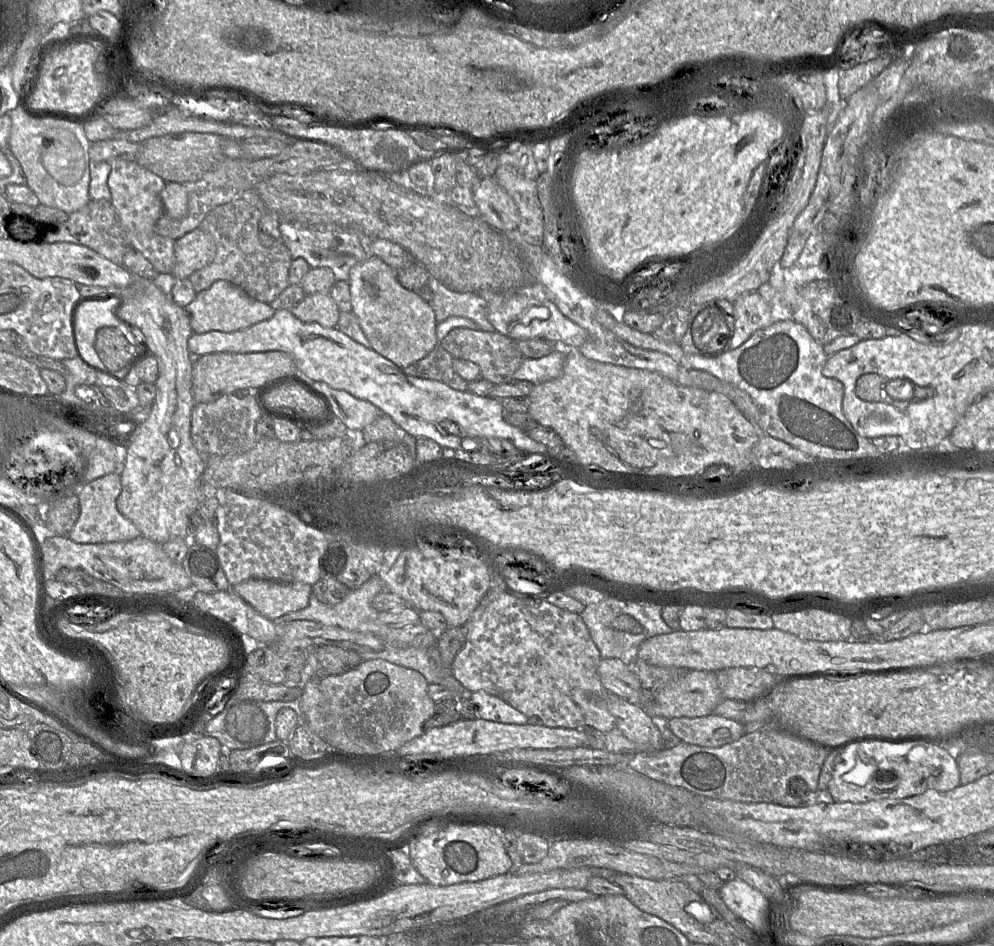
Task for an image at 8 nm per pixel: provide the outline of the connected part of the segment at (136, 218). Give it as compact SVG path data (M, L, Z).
M110 158L106 162L111 166L107 180L111 202L126 229L131 247L141 252L158 273L172 274L175 265L175 240L162 237L154 231L156 222L164 213L161 192L166 181L135 161Z

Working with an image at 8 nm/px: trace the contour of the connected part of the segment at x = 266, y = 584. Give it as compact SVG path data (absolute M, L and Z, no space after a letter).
M249 579L231 588L272 621L307 607L312 592L312 586L303 582L285 583L262 579Z

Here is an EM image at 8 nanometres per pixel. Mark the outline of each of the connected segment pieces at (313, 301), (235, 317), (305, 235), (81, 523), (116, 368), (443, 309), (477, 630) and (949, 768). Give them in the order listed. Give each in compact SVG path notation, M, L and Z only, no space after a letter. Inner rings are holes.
M324 293L306 295L290 311L303 323L317 323L330 329L337 327L340 315L337 305L329 294Z
M217 280L206 290L197 293L184 309L189 316L193 333L197 334L238 331L269 320L276 311L270 304L251 298L243 289L227 280Z
M280 221L278 228L292 260L303 258L310 268L331 269L336 281L348 282L350 269L371 256L365 246L364 237L354 230L339 227L308 227L290 221Z
M118 472L84 483L75 493L80 503L80 514L68 537L77 543L93 544L124 542L141 536L140 529L117 509L116 500L120 493L121 477Z
M87 301L75 307L73 313L73 334L78 355L92 368L123 380L134 368L134 359L145 347L139 344L131 326L118 317L118 301Z
M431 275L427 285L432 291L429 304L438 324L449 317L464 317L479 325L482 331L495 332L487 318L487 298L482 293L452 291Z
M490 590L465 624L465 637L465 645L455 656L451 664L451 672L466 693L485 691L498 696L527 717L539 718L543 725L549 728L581 729L588 727L601 733L608 733L616 728L615 717L607 708L607 690L598 674L601 655L580 614L560 609L546 599L518 598L504 591Z
M863 742L841 752L827 791L834 803L863 804L882 799L905 799L928 790L947 792L960 786L957 760L936 744ZM891 775L893 779L882 778Z

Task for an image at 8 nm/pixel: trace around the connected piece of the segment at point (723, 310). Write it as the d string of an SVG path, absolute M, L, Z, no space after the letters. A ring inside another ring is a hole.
M716 299L689 308L689 325L680 341L684 351L718 357L733 350L730 349L736 321L733 302Z

